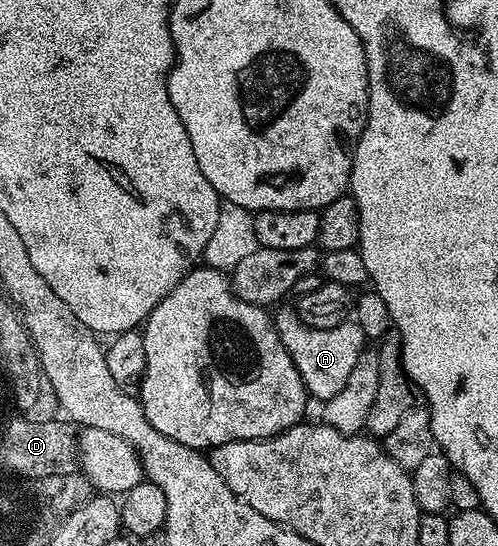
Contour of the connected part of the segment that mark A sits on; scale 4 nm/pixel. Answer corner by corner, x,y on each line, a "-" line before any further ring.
294,307
282,309
278,314
275,312
272,320
280,343
284,343
296,371
300,371
300,379
307,394
313,400
315,397
318,403
332,399
332,395
336,395
344,388
344,383
348,383
352,370
356,367
356,359
360,359
363,349
368,345
368,338
357,321
347,319
344,323
327,329
308,327
308,323
298,318
298,310

